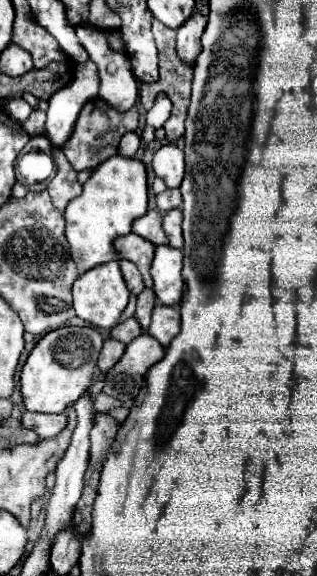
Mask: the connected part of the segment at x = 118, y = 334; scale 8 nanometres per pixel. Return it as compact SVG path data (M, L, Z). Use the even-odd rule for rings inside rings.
M131 317L123 323L117 323L113 329L111 329L111 339L117 339L125 345L129 345L137 335L141 335L141 327L137 325L137 321Z

